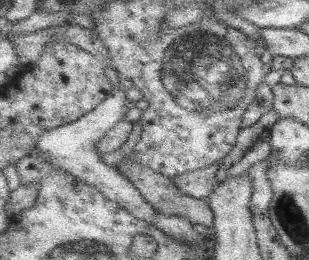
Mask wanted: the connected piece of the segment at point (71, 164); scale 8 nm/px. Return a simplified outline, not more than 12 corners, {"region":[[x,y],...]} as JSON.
{"region":[[129,83],[46,130],[31,153],[155,226],[159,211],[97,148],[124,120]]}

